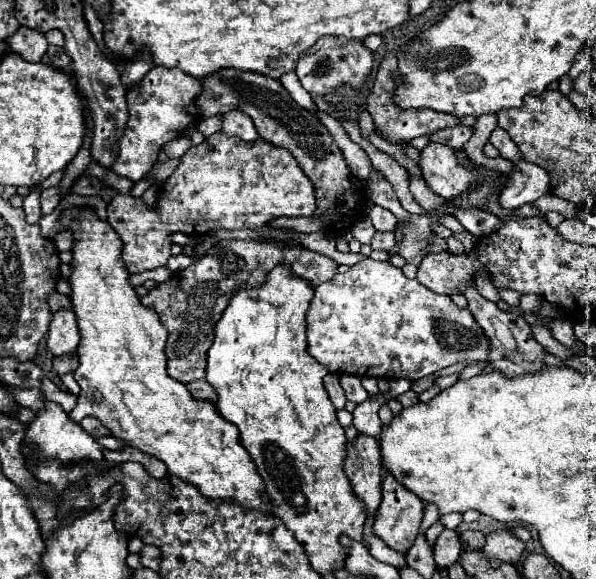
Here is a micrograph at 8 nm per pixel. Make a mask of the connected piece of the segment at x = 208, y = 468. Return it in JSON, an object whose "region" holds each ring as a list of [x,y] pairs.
{"region":[[[55,209],[53,213],[43,215],[39,227],[45,239],[53,239],[55,233],[69,229],[75,241],[71,249],[73,259],[71,259],[69,285],[71,285],[73,311],[77,315],[77,325],[81,331],[81,345],[77,347],[81,365],[73,373],[75,381],[81,385],[81,393],[77,397],[75,409],[69,413],[71,421],[79,423],[83,417],[93,415],[101,423],[105,423],[105,427],[109,427],[113,437],[117,437],[119,441],[127,441],[127,445],[163,461],[171,475],[197,485],[205,497],[211,499],[231,497],[233,501],[241,503],[245,509],[261,509],[271,513],[269,501],[263,497],[263,481],[257,475],[257,469],[249,453],[239,443],[237,427],[221,419],[213,403],[193,399],[183,383],[173,381],[167,375],[165,341],[169,333],[161,325],[157,313],[141,305],[135,287],[129,283],[130,273],[121,259],[121,251],[123,251],[121,237],[113,231],[113,227],[107,225],[107,221],[101,221],[91,209],[83,209],[83,213],[77,213],[67,227],[59,223],[61,215],[63,209]]]}

